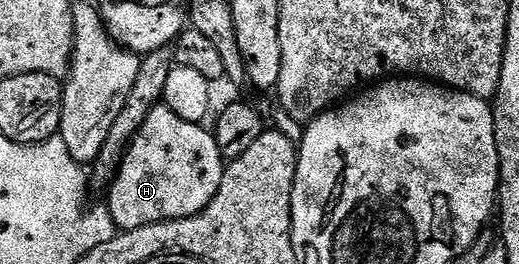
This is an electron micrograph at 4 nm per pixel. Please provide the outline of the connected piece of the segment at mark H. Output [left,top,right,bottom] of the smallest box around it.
[105,104,224,230]

